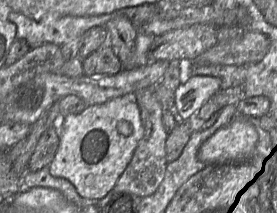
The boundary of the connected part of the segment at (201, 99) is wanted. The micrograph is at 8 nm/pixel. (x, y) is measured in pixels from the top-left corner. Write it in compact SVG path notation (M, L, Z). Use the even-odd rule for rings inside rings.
M195 75L180 83L174 91L174 106L179 118L187 120L205 101L220 90L219 80L212 76Z

